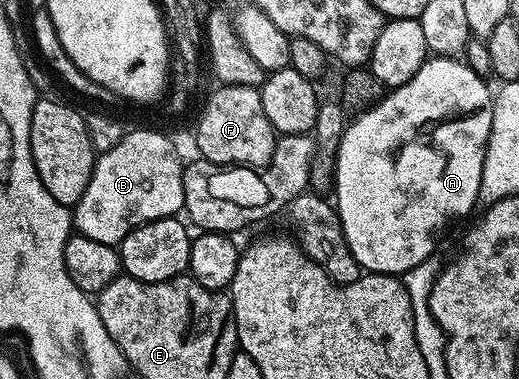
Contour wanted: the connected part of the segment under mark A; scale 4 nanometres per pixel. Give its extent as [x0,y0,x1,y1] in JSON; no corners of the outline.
[335,57,494,276]

